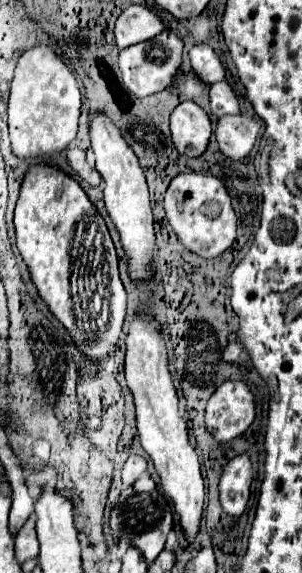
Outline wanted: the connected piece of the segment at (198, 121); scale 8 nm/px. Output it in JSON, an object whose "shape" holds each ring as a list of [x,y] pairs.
{"shape":[[[187,100],[171,114],[171,140],[179,154],[201,156],[209,144],[211,120],[201,106]]]}

